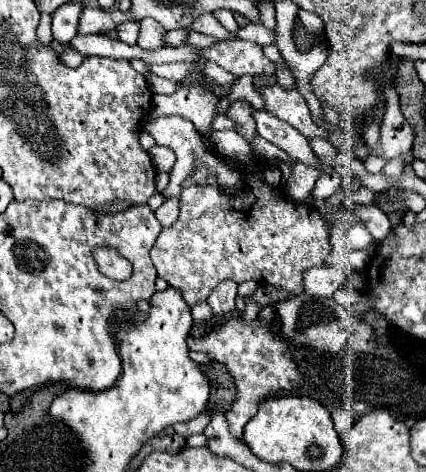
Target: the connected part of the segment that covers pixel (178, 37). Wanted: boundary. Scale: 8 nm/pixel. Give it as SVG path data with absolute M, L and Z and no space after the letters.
M187 29L172 30L166 33L166 46L180 46L187 38Z

